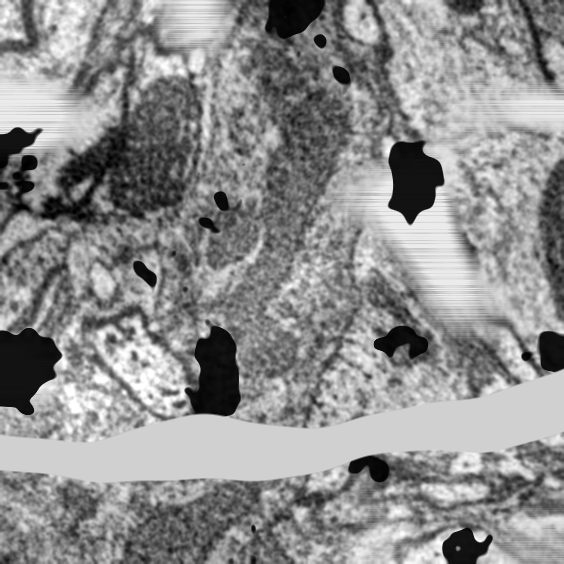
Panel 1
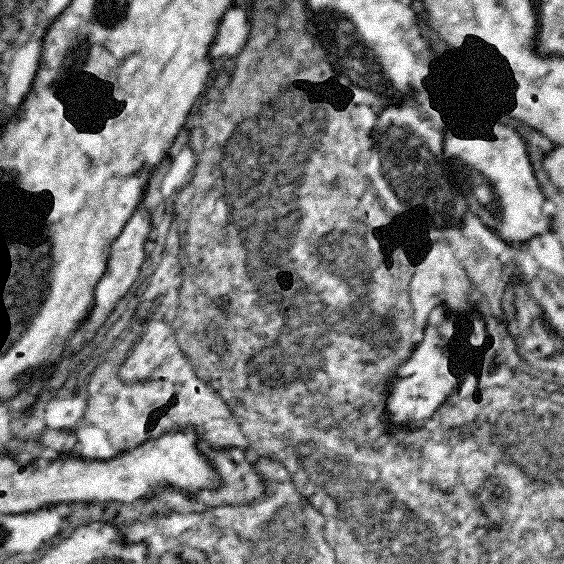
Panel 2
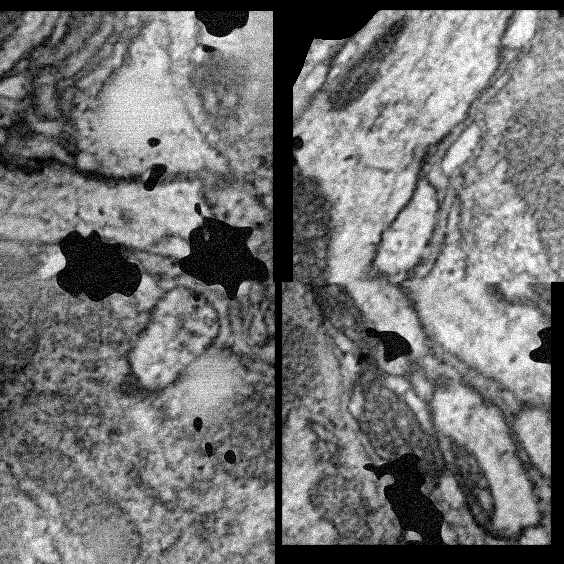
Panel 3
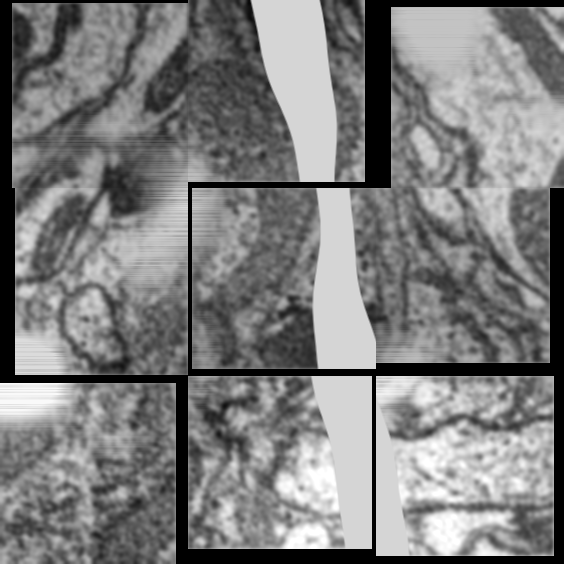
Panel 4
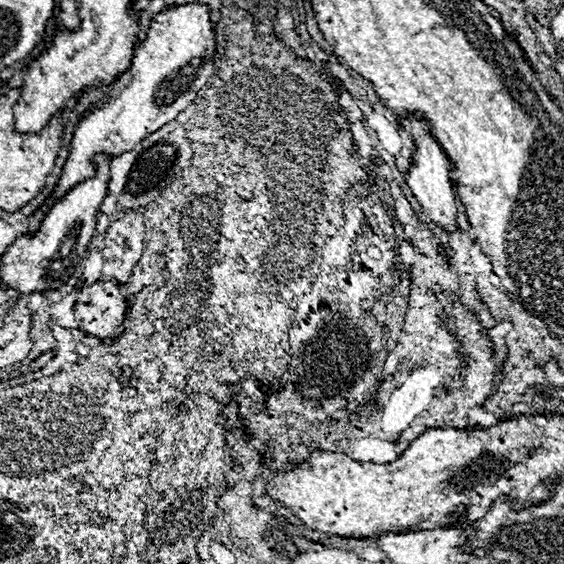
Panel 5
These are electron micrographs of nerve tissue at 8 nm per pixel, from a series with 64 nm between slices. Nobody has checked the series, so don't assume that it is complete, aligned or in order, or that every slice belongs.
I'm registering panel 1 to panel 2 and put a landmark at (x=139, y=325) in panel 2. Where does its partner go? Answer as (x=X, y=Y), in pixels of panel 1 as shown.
(x=412, y=299)

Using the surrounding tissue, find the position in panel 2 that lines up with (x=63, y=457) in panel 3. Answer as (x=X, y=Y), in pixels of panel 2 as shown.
(x=350, y=466)

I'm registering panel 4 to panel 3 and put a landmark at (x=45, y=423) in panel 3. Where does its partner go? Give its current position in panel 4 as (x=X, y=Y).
(x=192, y=410)

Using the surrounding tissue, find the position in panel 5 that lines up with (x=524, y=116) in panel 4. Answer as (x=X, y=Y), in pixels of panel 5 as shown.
(x=481, y=116)

